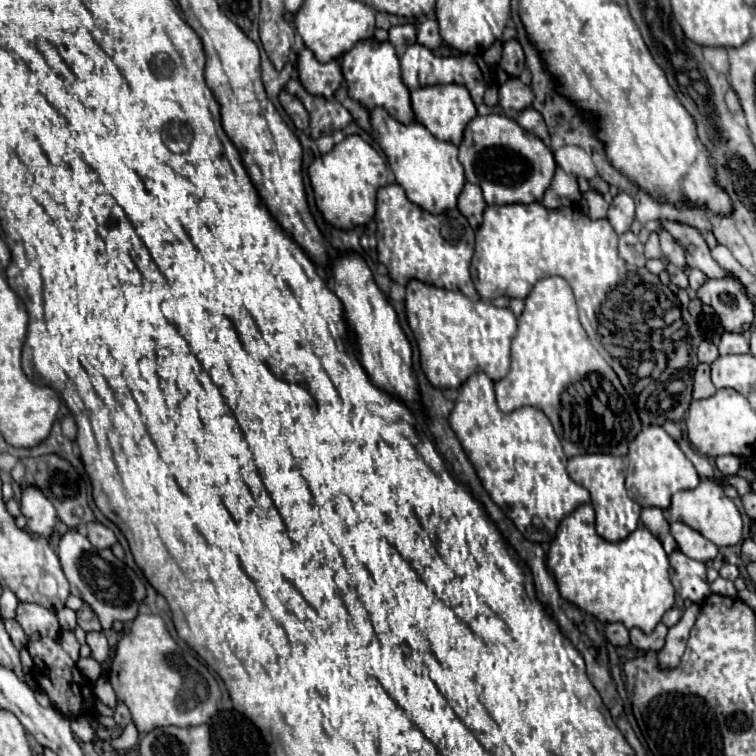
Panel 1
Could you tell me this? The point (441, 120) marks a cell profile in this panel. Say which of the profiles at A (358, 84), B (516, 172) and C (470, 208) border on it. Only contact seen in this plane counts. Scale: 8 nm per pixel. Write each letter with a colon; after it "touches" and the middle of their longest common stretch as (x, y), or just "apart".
A: touches (411, 106)
B: touches (465, 128)
C: apart

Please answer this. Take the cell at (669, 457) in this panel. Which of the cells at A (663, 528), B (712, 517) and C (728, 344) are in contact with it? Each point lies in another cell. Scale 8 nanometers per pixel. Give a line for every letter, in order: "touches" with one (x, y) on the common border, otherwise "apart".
A: touches (653, 506)
B: touches (691, 488)
C: apart

